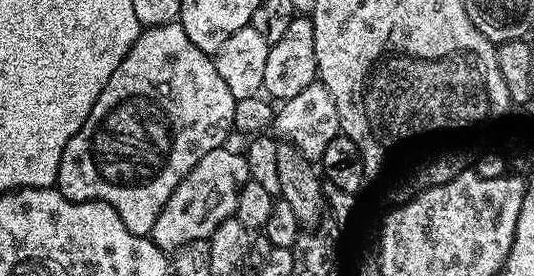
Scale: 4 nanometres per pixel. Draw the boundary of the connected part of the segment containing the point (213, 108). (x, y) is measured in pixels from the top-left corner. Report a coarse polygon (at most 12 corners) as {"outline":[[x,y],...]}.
{"outline":[[176,21],[140,30],[55,178],[150,236],[235,103]]}

